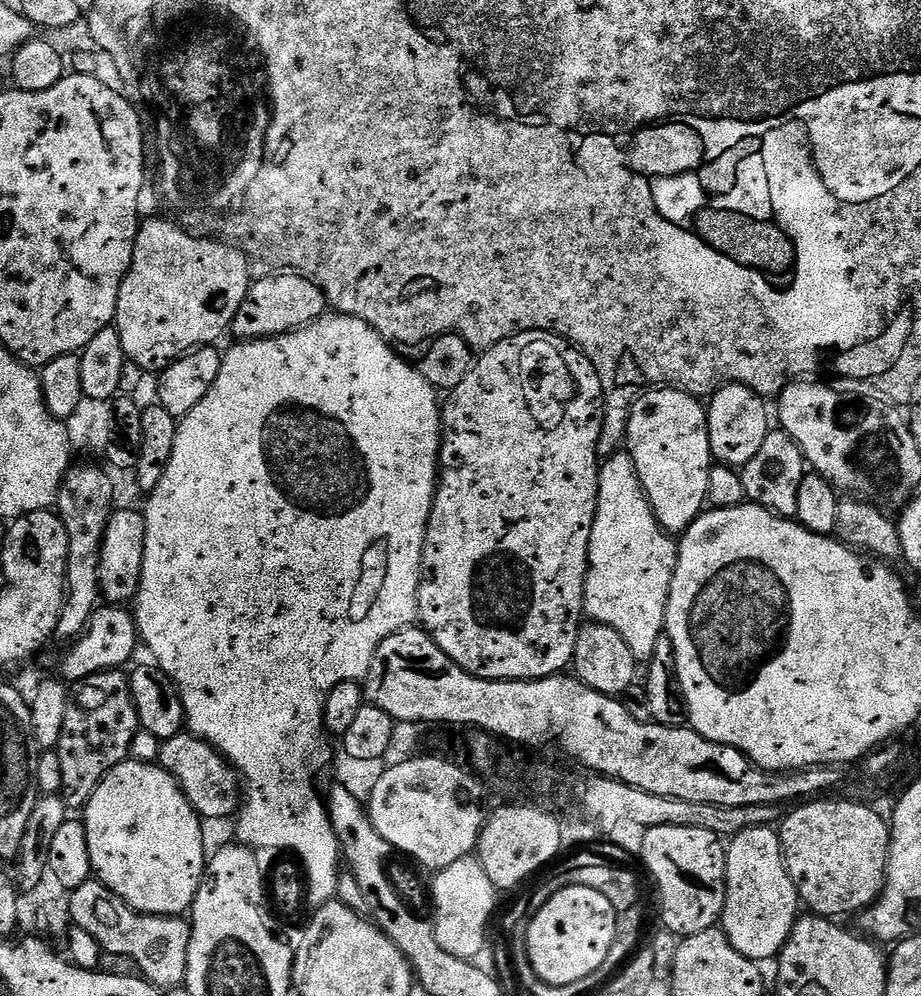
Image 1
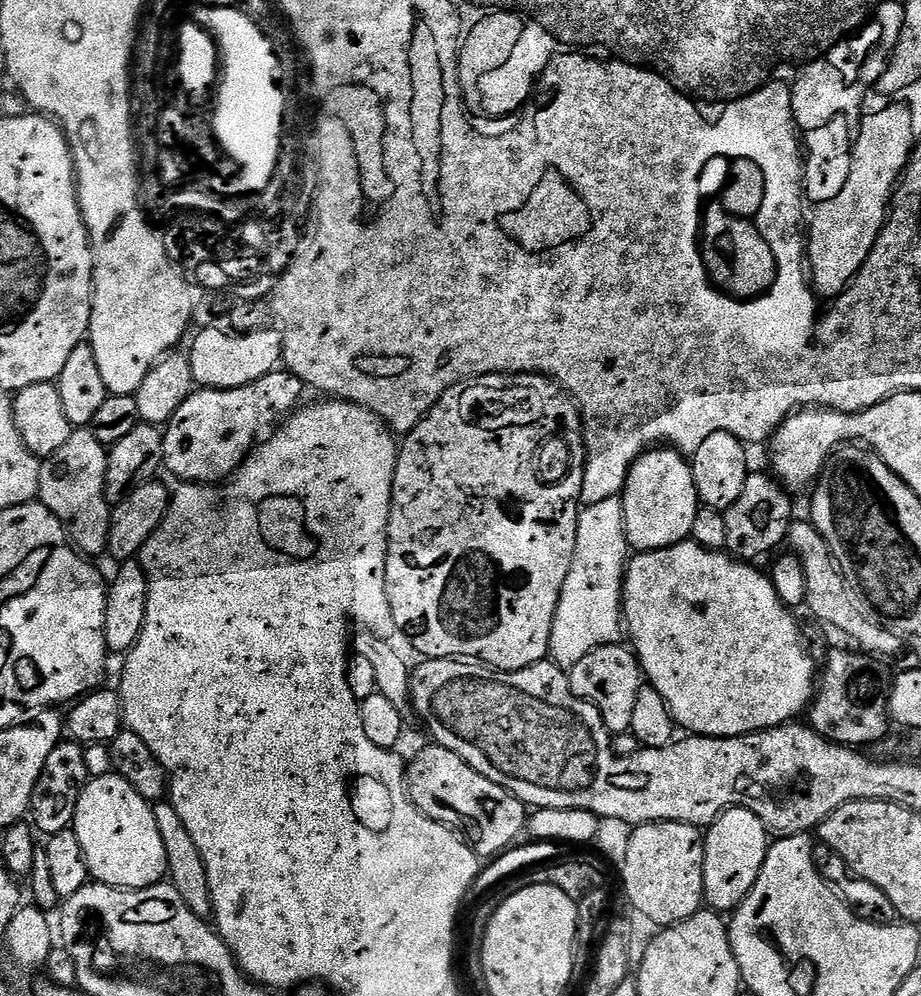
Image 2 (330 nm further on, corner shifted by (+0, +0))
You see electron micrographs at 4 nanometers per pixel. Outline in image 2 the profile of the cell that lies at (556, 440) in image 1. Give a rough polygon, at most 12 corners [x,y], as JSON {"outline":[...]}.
{"outline":[[531,372],[396,454],[386,594],[429,660],[548,656],[584,425]]}

